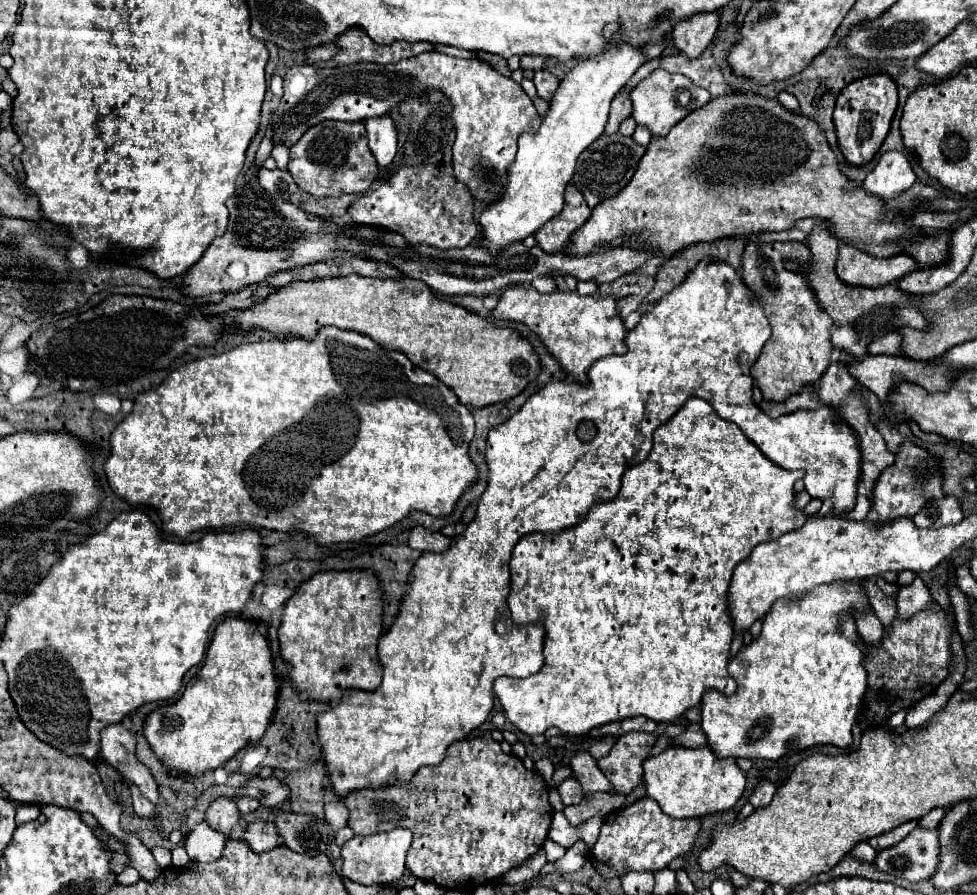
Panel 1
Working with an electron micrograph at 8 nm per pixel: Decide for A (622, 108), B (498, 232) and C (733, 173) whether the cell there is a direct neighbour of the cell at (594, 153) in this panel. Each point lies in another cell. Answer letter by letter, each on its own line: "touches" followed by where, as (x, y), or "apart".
A: touches (611, 134)
B: touches (581, 153)
C: touches (627, 182)

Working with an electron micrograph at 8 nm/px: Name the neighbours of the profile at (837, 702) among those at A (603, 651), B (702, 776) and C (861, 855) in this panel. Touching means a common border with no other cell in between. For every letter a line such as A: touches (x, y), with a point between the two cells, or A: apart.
A: touches (721, 692)
B: touches (720, 757)
C: apart

